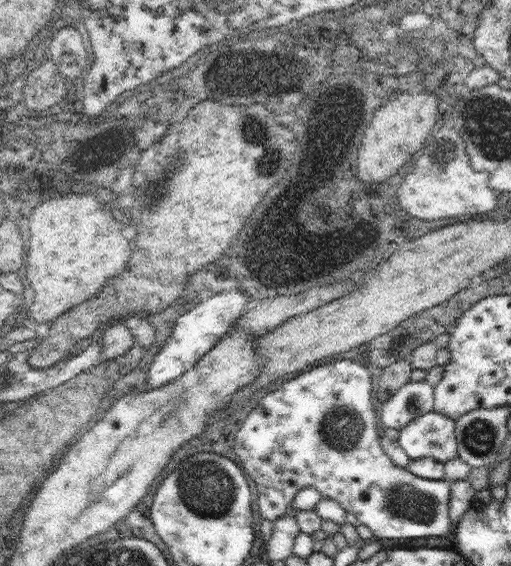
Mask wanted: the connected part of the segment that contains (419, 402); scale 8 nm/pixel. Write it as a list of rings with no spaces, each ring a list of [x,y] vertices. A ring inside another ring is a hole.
[[[425,380],[409,382],[382,403],[382,425],[389,429],[403,429],[411,421],[433,410],[434,387]]]

